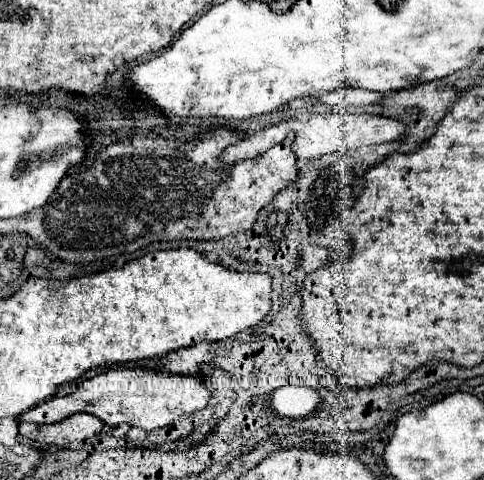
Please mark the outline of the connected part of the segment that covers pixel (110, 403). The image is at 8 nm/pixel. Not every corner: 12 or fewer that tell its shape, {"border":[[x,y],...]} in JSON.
{"border":[[111,369],[17,421],[89,413],[153,431],[211,399],[203,379]]}

